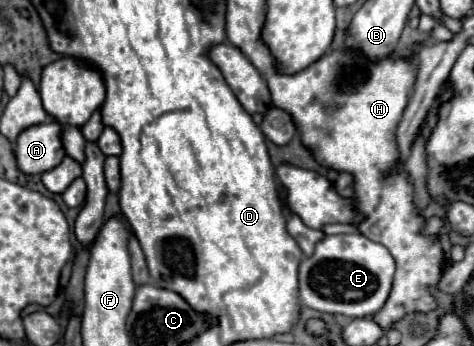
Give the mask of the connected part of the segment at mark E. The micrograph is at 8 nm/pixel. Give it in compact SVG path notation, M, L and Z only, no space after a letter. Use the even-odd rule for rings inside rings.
M360 233L328 235L316 245L314 255L300 263L300 301L306 307L324 313L348 317L374 315L384 307L390 295L394 269L394 257L384 245L370 241Z

